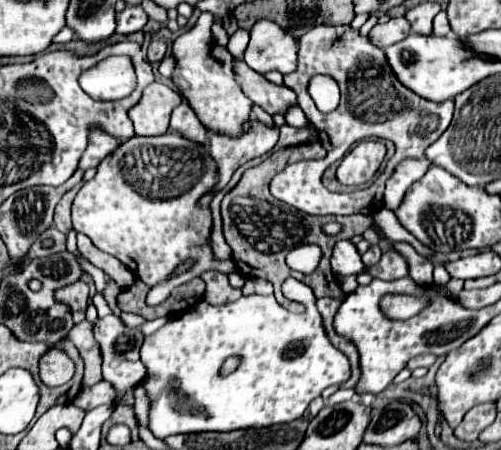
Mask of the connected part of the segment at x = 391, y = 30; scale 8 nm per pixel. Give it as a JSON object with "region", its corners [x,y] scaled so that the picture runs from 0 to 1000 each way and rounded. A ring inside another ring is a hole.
{"region":[[[806,36],[778,40],[770,53],[750,53],[739,71],[739,93],[754,98],[754,107],[774,107],[778,98],[790,98],[806,89],[818,76],[818,53]]]}

